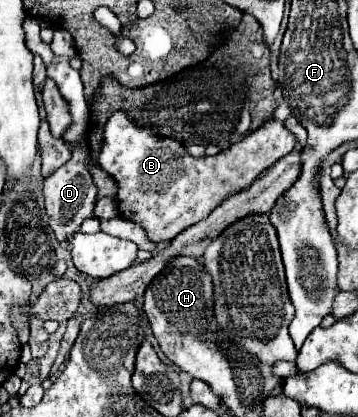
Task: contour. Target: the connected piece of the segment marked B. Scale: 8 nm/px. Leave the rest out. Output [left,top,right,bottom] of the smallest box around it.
[96,111,296,243]

